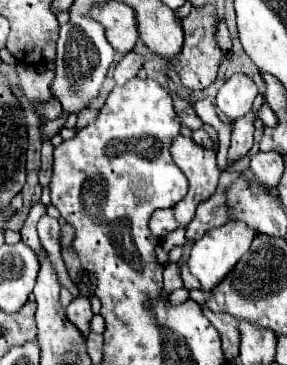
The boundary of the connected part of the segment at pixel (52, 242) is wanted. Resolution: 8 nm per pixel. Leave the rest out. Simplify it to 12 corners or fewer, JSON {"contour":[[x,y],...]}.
{"contour":[[44,214],[38,222],[38,236],[50,254],[60,286],[76,298],[80,292],[60,256],[60,224]]}

